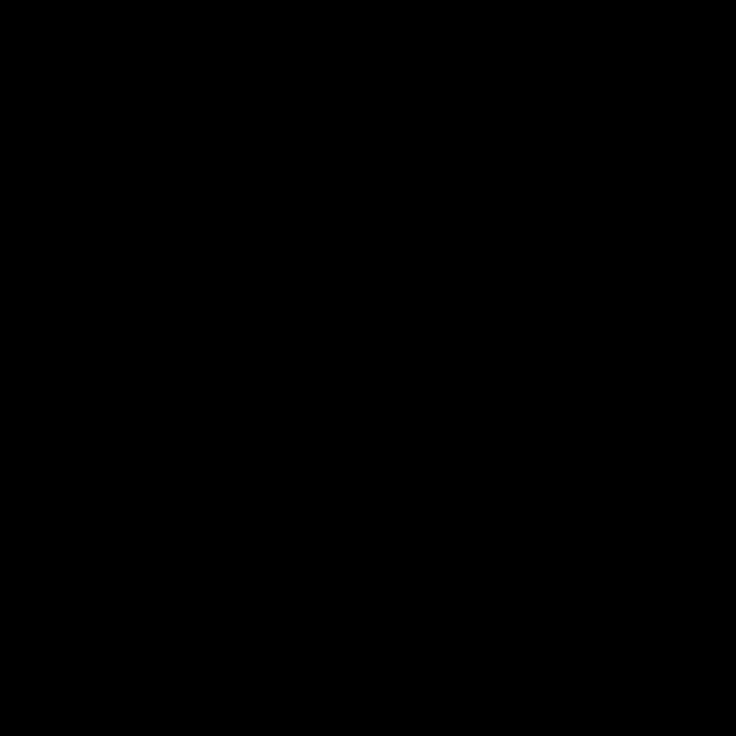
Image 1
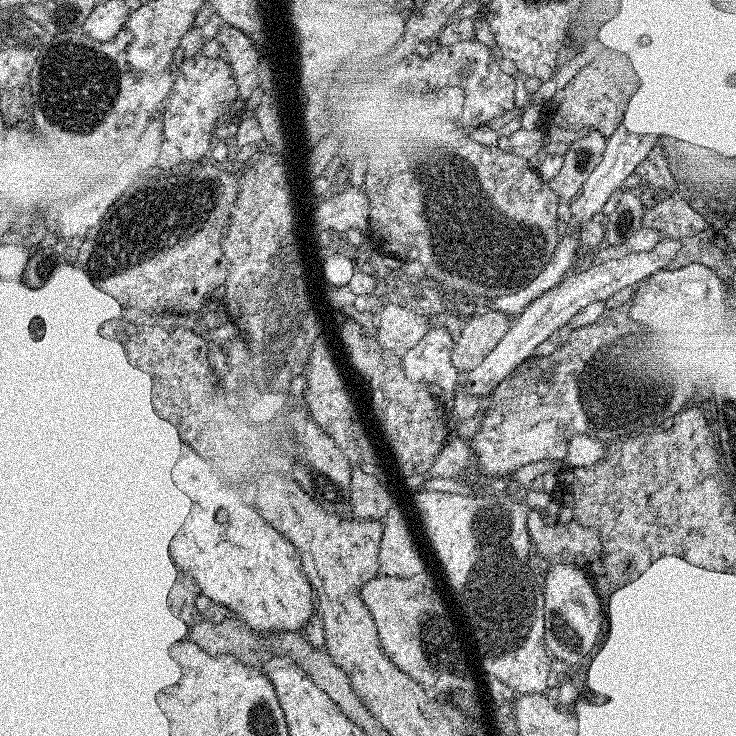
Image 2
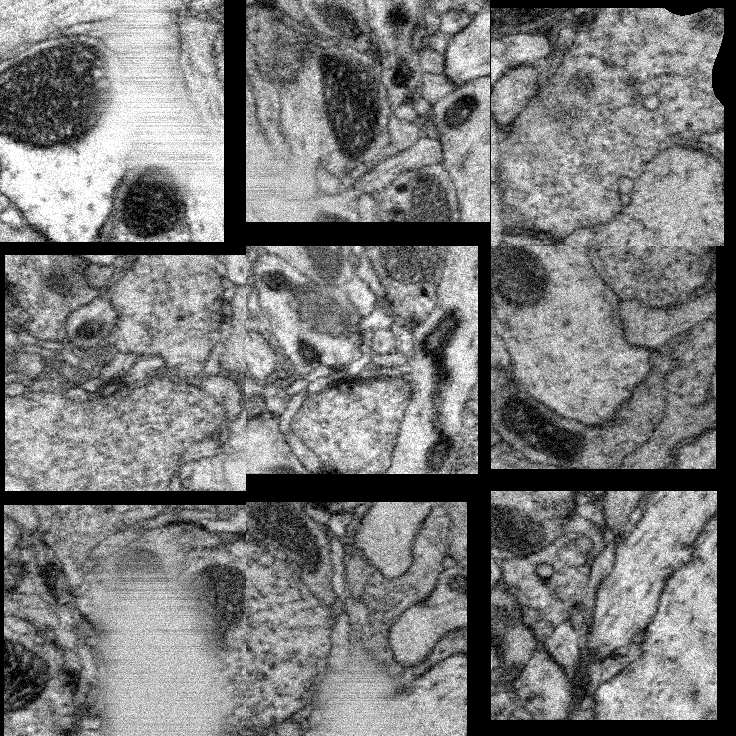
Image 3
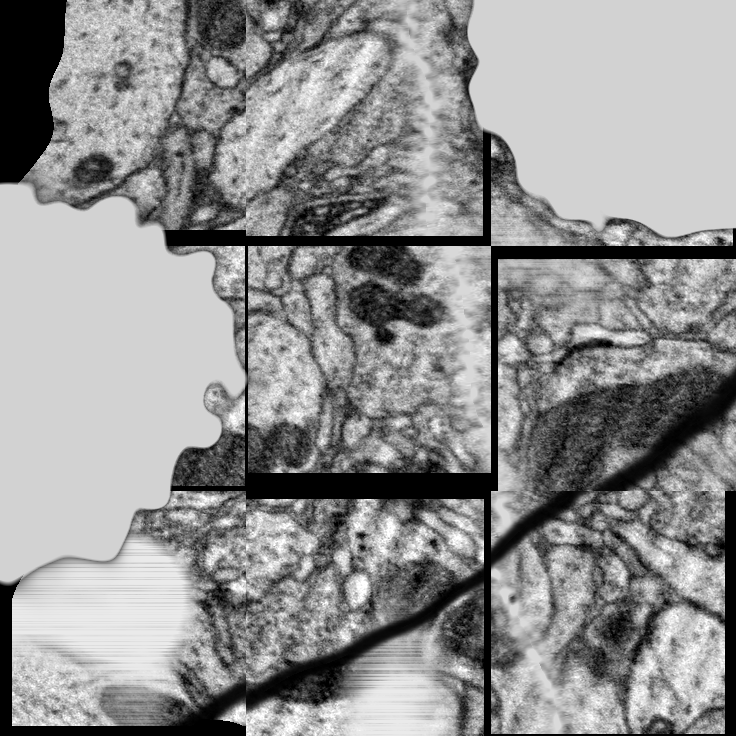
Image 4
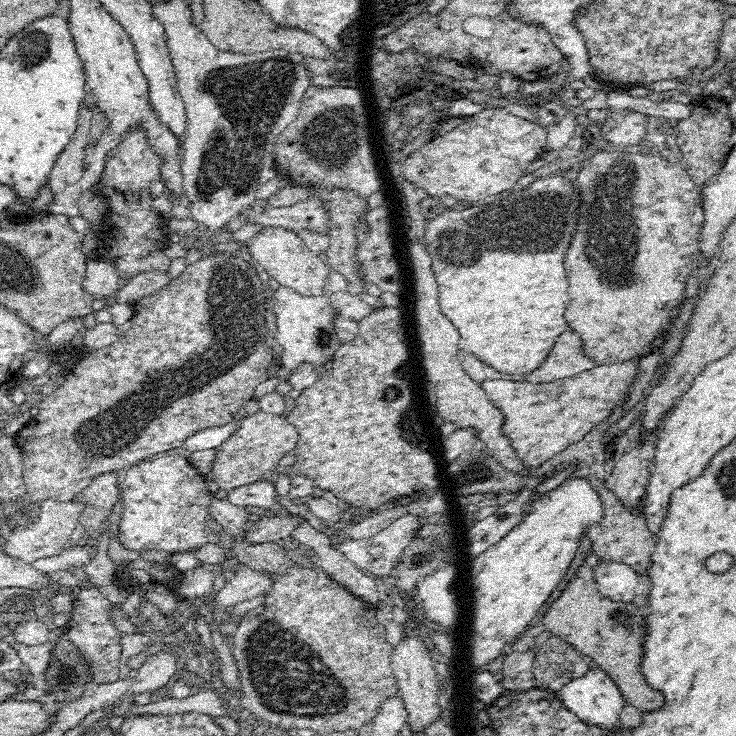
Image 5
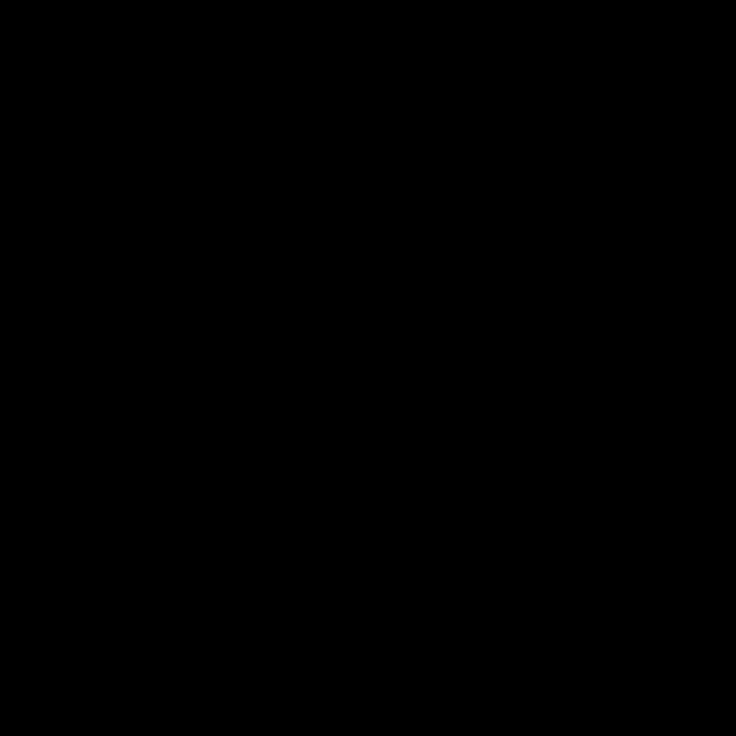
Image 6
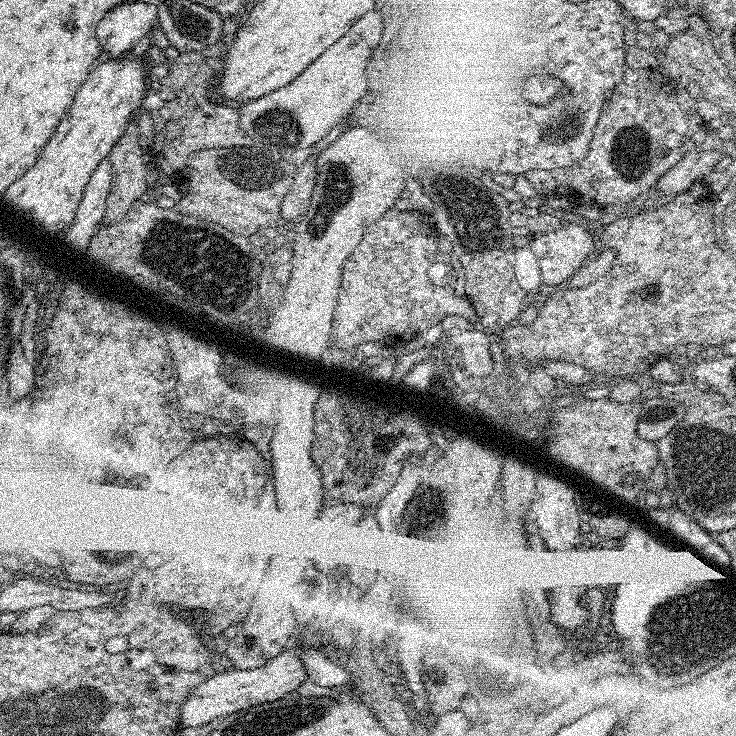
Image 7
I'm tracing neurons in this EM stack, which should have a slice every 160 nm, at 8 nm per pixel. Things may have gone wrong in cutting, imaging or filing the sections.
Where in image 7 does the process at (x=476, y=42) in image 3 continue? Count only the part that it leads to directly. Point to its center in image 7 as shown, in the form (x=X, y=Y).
(x=221, y=695)

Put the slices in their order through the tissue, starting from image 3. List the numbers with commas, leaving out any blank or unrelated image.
3, 7, 5, 4, 2

